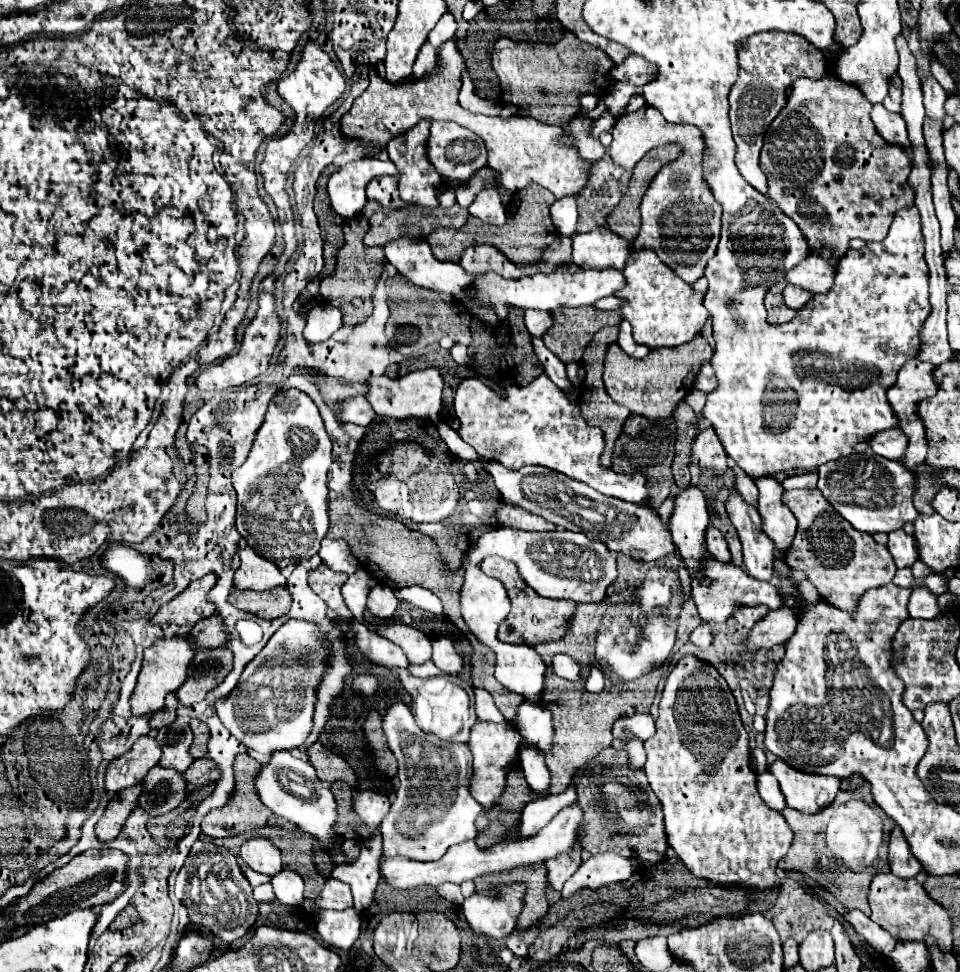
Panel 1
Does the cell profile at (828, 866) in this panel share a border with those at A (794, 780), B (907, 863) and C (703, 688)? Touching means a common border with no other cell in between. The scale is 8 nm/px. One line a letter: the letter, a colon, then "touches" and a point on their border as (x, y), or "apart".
A: touches (813, 813)
B: touches (888, 848)
C: touches (791, 842)

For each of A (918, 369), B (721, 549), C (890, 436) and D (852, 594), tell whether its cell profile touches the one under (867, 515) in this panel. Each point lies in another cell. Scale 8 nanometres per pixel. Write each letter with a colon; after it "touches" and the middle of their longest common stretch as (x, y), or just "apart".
A: touches (905, 466)
B: apart
C: touches (887, 458)
D: touches (842, 515)

